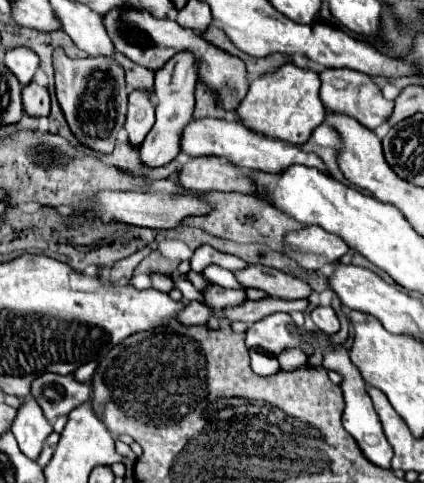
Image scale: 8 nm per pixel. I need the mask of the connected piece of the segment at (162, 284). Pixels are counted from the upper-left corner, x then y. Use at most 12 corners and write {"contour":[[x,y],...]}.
{"contour":[[151,274],[155,290],[169,292],[175,288],[165,274]]}

